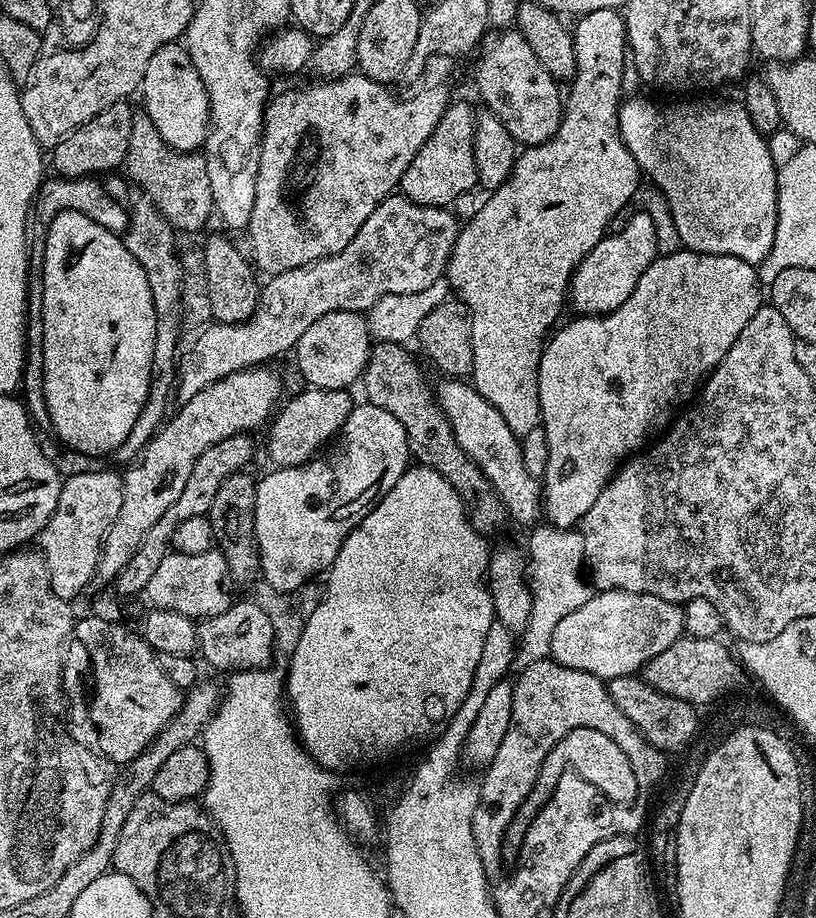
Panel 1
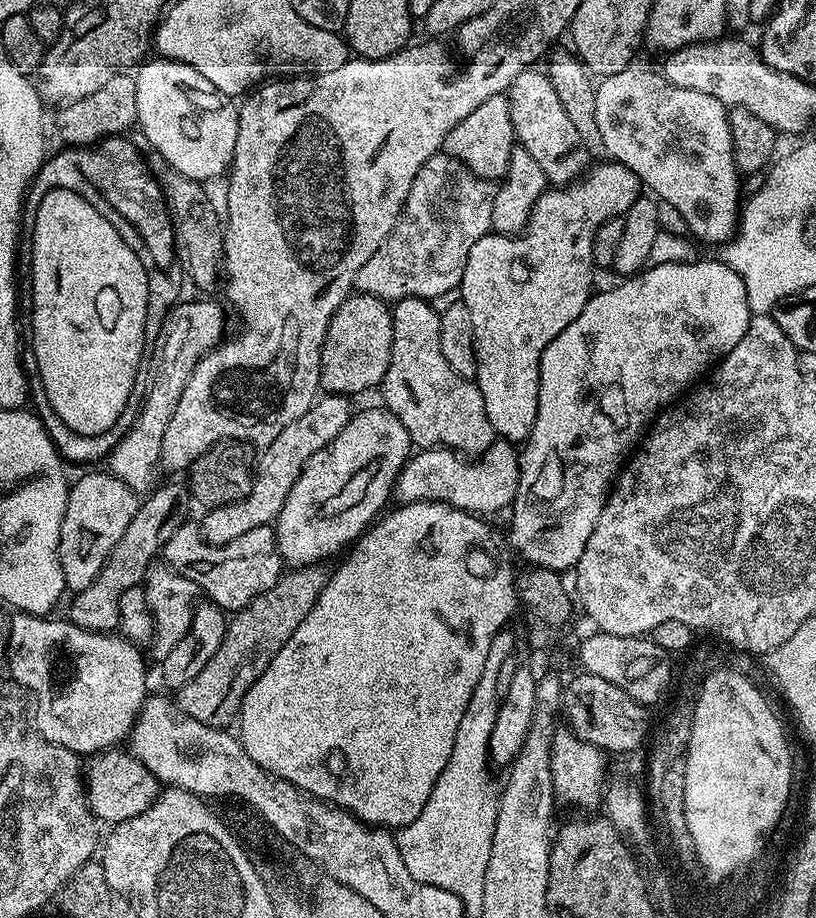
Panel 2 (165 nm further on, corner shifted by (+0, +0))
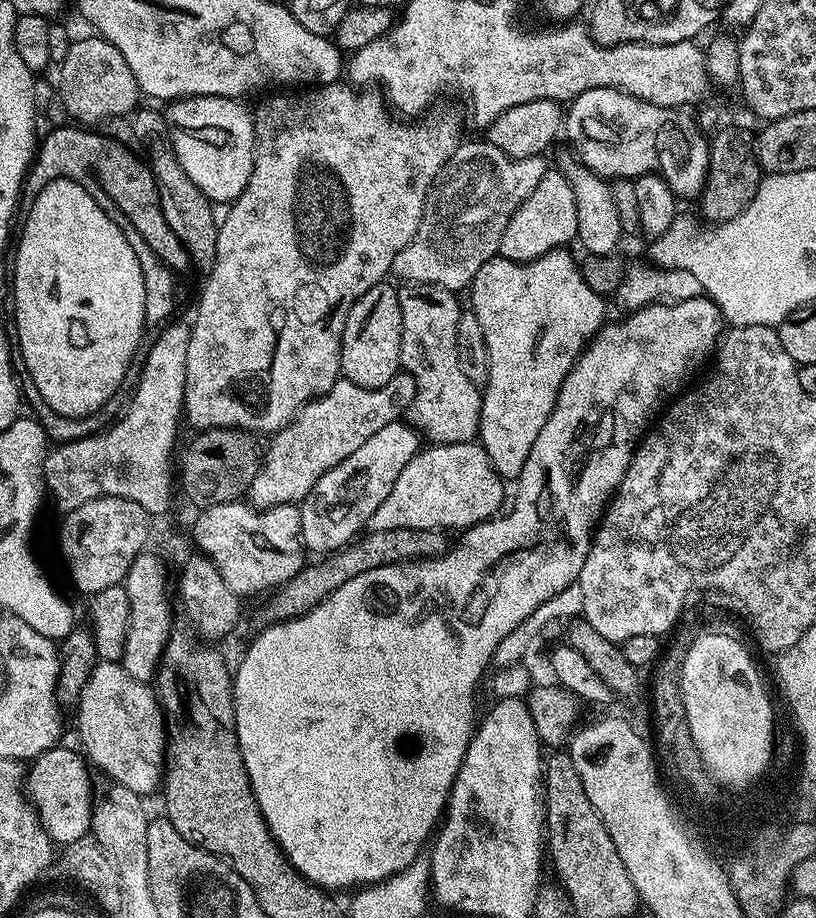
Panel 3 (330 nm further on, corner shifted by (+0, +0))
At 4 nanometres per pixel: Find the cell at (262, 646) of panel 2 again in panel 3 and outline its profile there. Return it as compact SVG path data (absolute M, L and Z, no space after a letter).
M395 528L389 532L367 533L361 544L349 542L343 548L337 548L327 553L325 560L320 560L317 564L305 563L294 578L290 578L285 584L279 585L271 593L272 596L264 604L260 616L264 619L265 625L277 623L281 620L290 620L294 616L306 614L315 604L321 604L326 597L342 582L362 574L366 570L374 570L383 564L399 564L402 560L418 560L421 558L439 558L448 551L450 540L447 540L445 533L438 528L430 530L414 530L413 528Z

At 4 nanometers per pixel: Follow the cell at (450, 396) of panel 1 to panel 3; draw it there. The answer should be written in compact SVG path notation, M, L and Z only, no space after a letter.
M408 282L403 287L399 289L402 306L400 367L409 372L416 383L416 393L406 413L407 423L427 439L429 436L432 444L475 441L480 431L482 392L462 374L462 366L458 366L456 330L462 305L456 301L457 293L437 284Z

